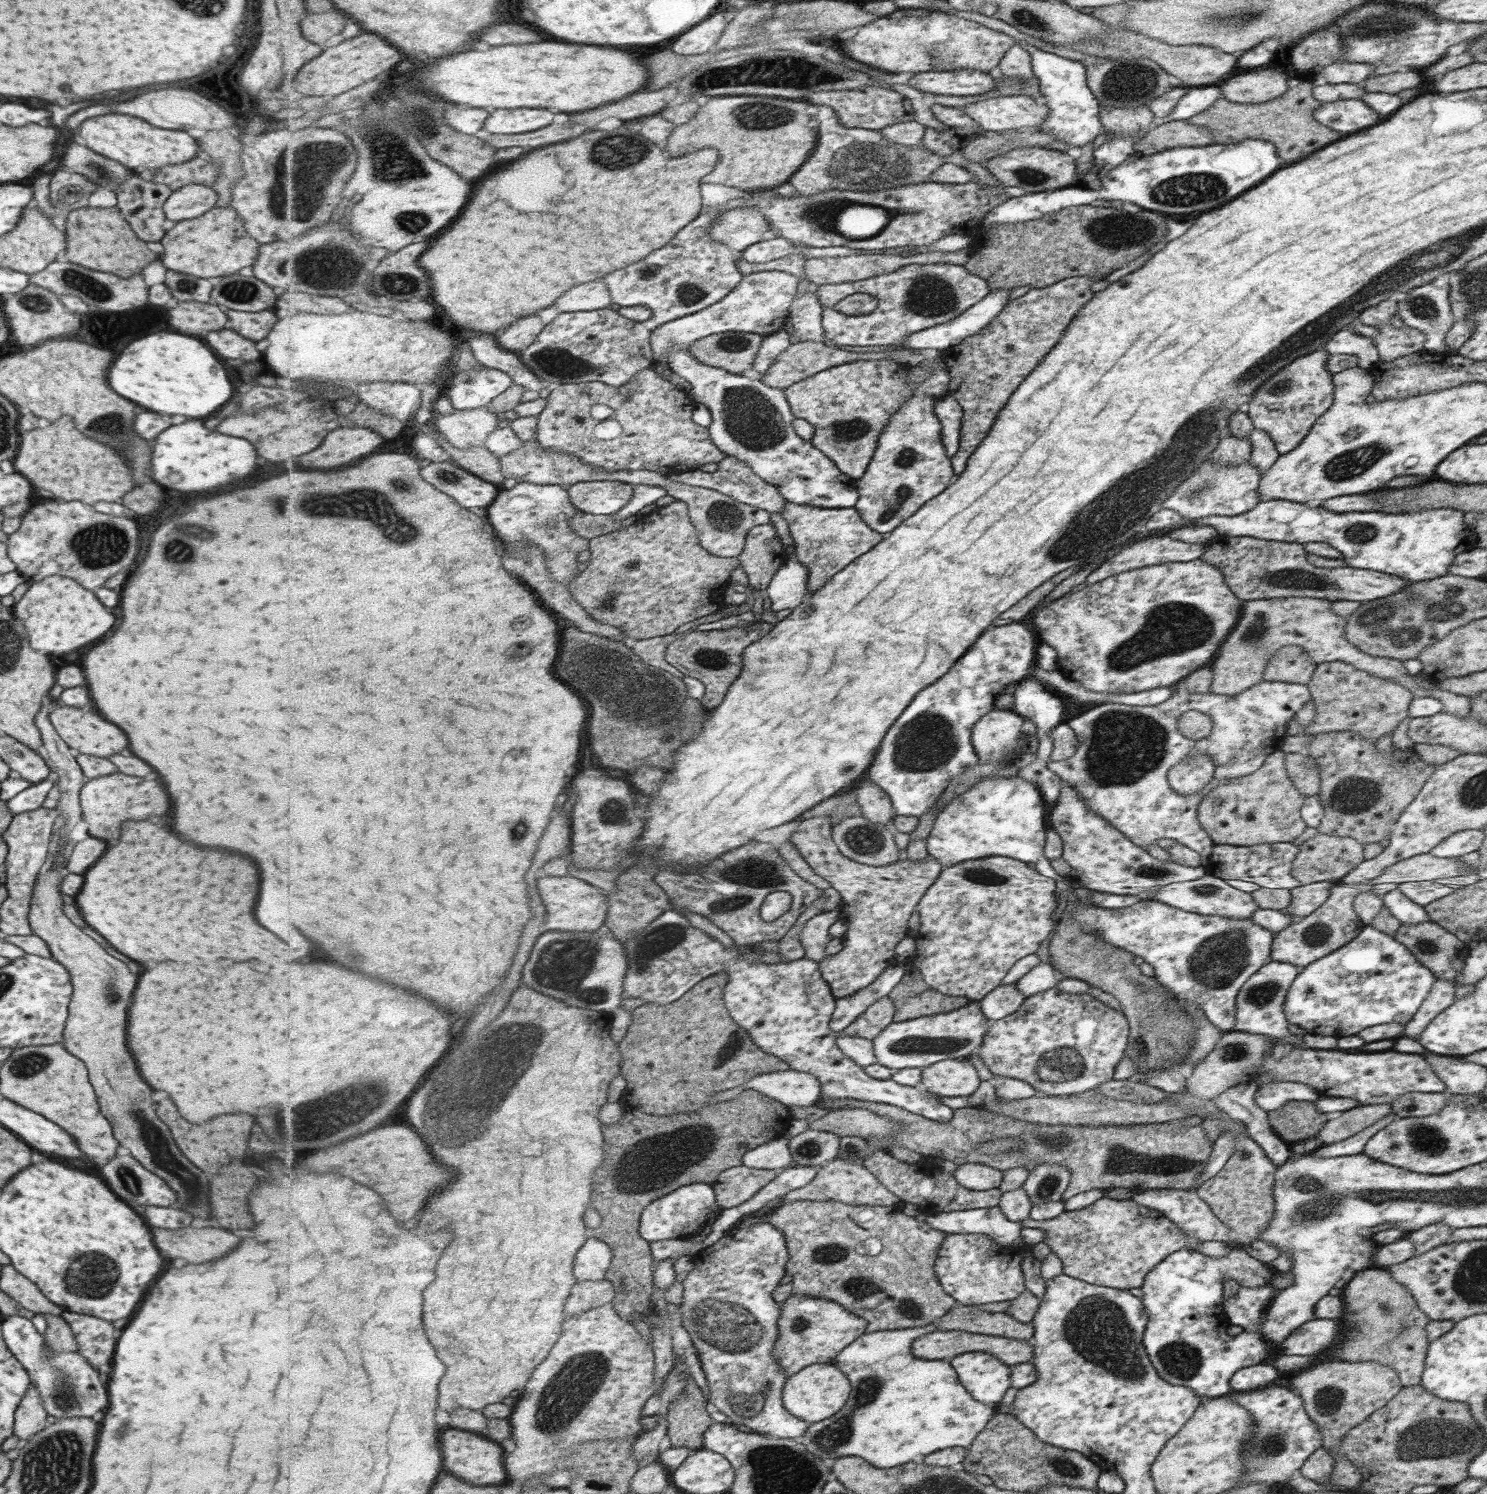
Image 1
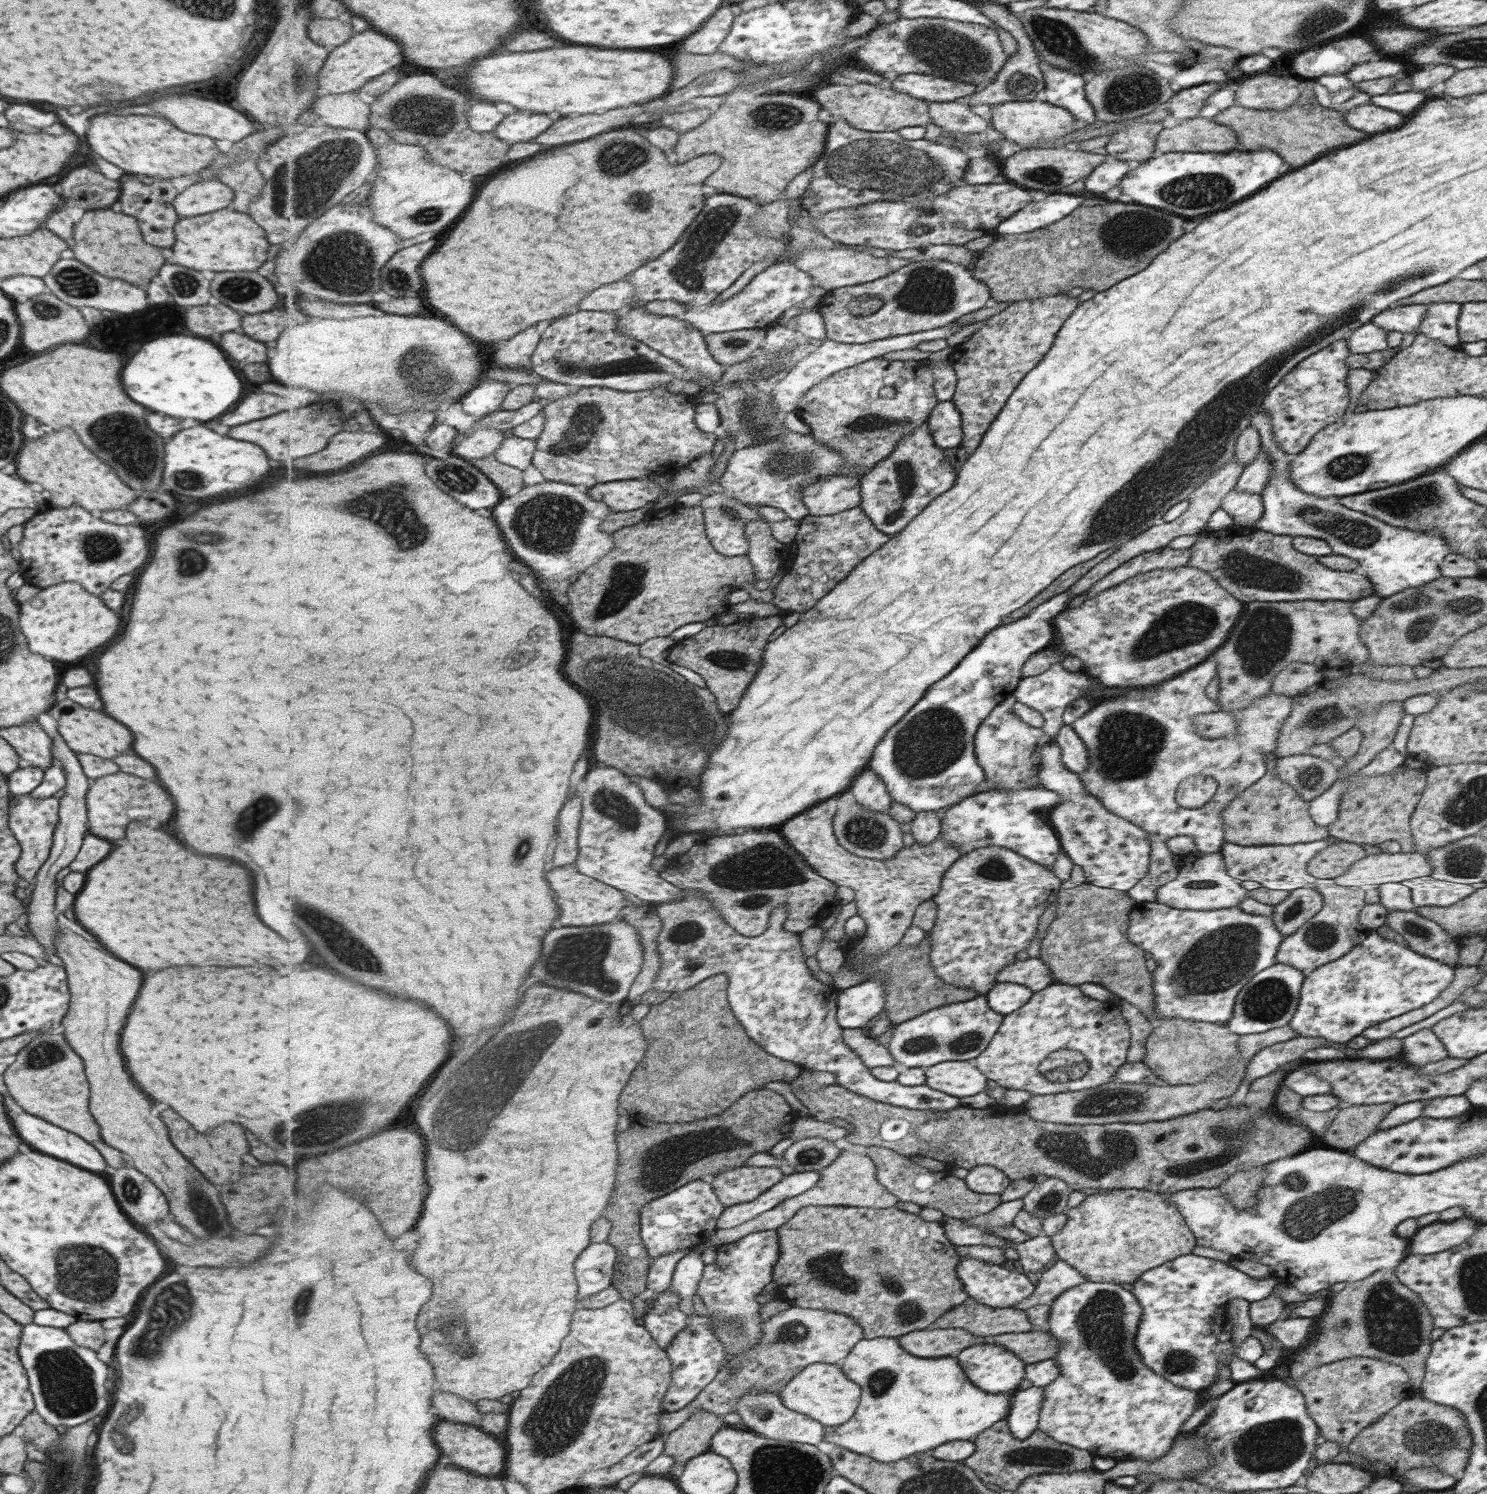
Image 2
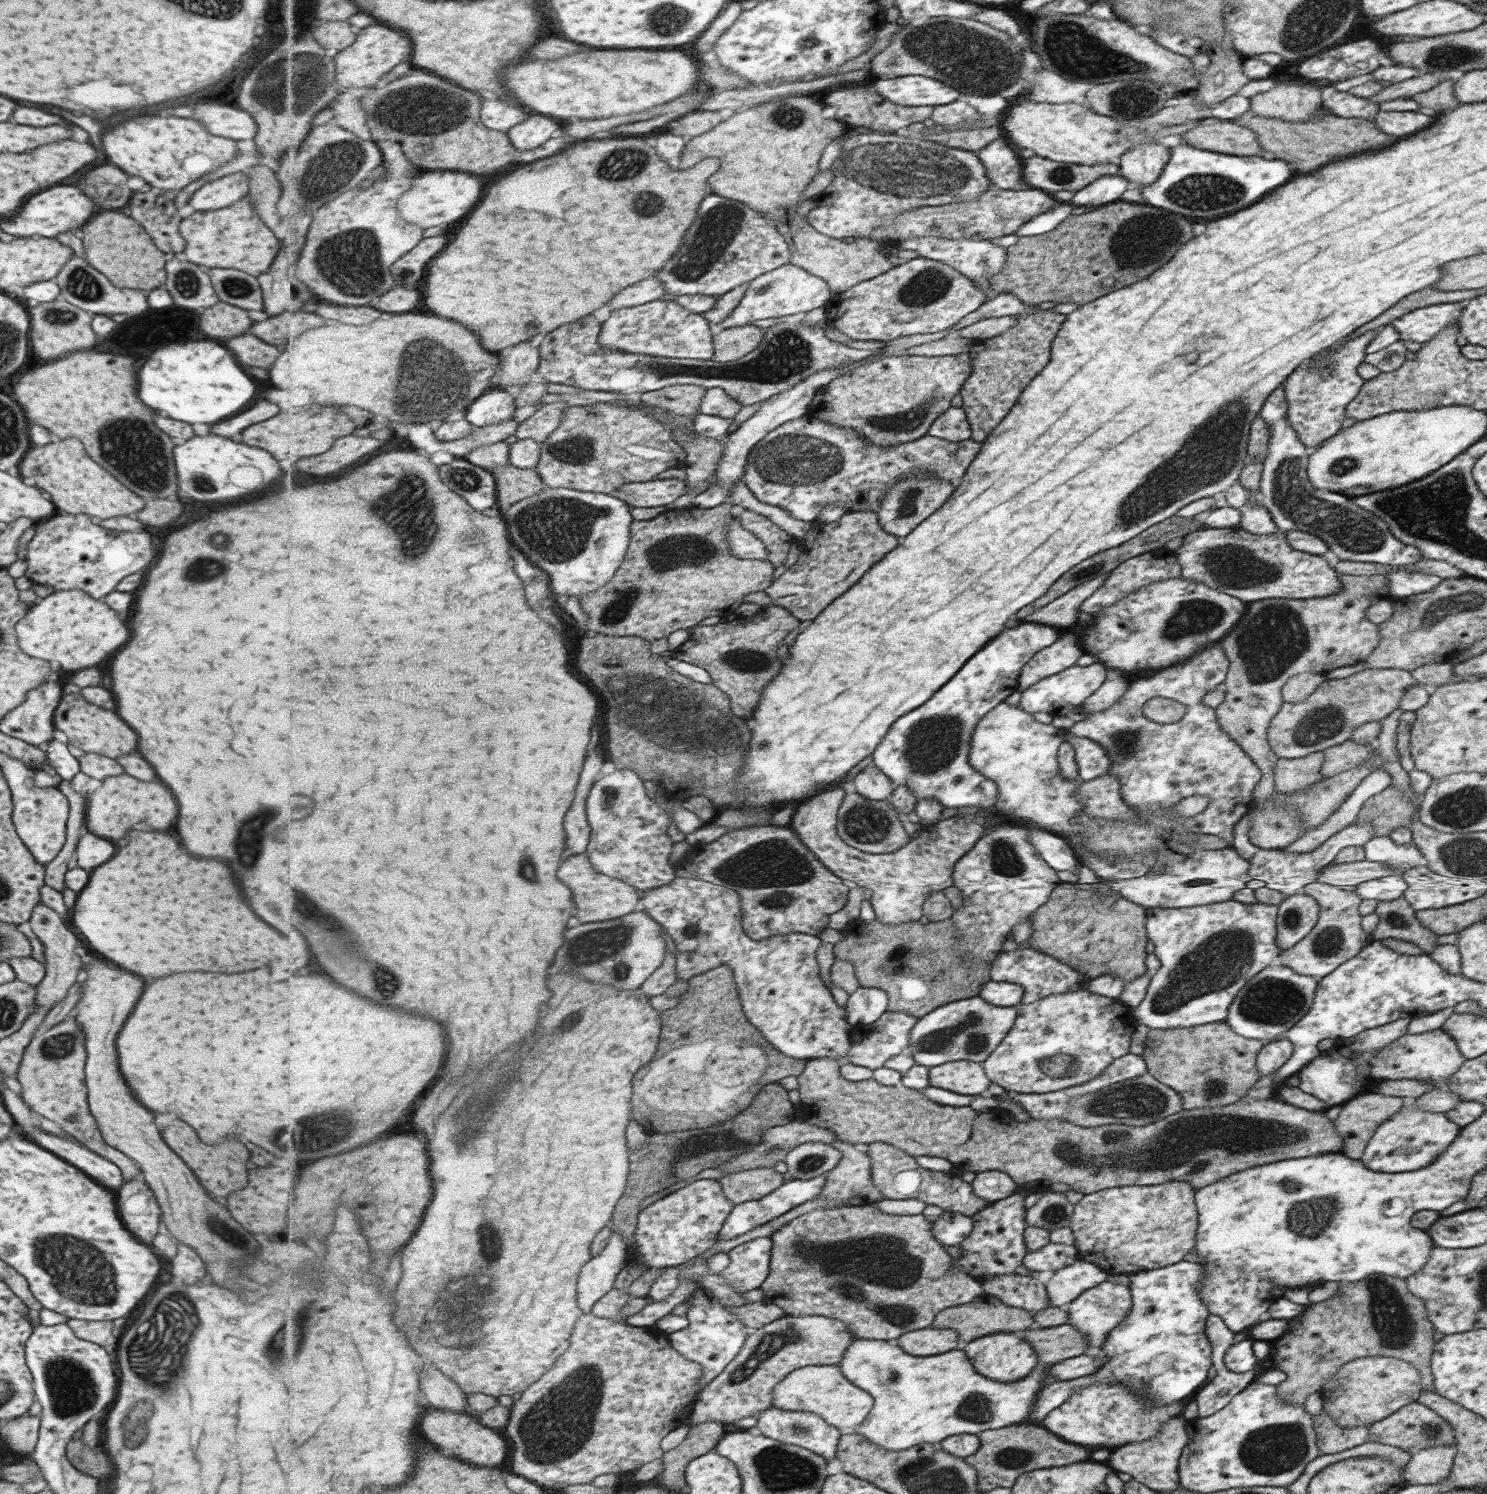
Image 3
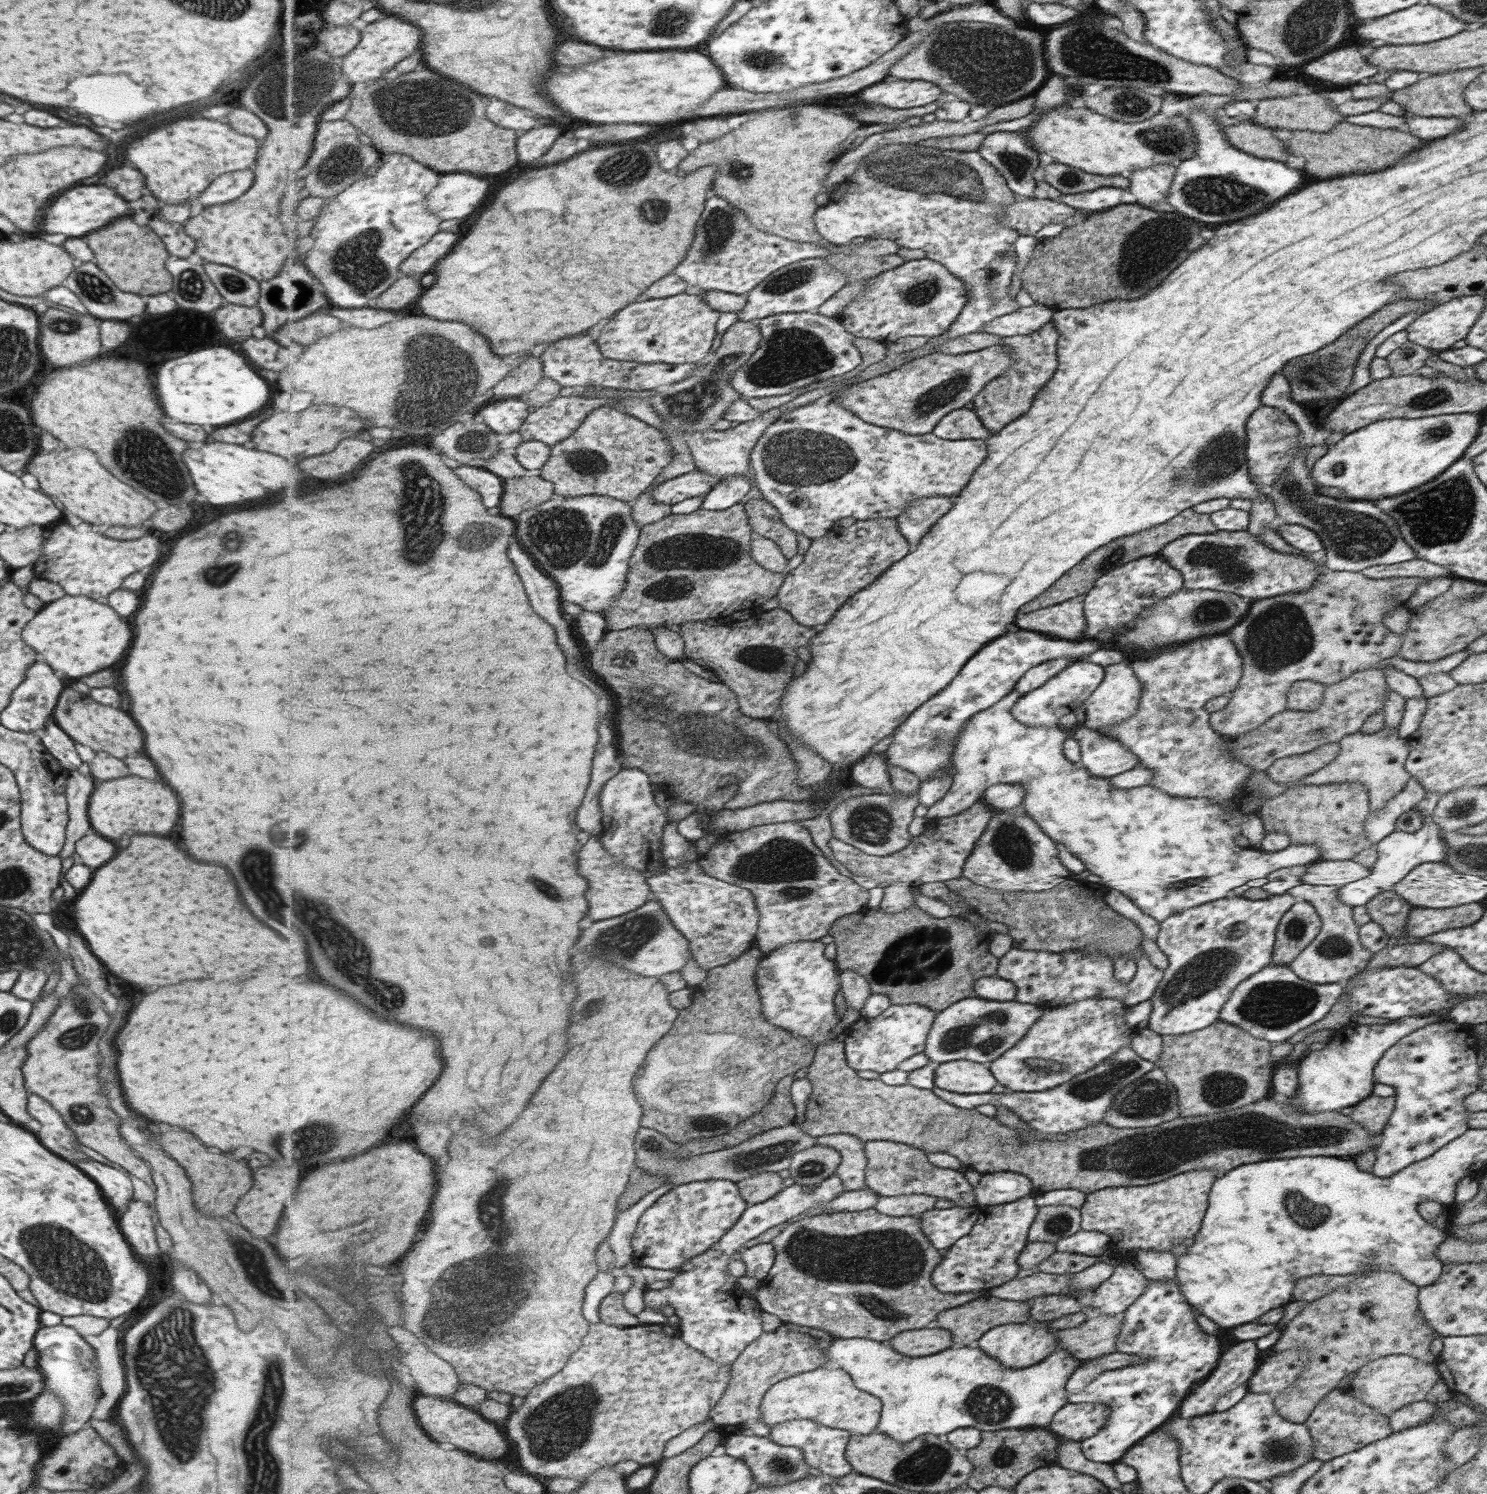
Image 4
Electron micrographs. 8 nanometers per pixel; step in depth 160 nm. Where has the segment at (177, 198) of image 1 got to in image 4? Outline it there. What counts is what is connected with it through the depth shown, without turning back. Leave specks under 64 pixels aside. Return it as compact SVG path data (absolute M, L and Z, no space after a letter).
M243 169L220 174L198 196L195 203L200 208L210 207L216 204L227 203L249 191L254 182L254 171Z

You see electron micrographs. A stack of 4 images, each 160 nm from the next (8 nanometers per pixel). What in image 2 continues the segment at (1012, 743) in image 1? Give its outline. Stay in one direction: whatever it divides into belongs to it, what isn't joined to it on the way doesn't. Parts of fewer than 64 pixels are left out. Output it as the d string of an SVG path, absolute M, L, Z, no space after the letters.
M1007 695L997 705L997 712L993 712L993 716L989 716L989 720L985 720L985 724L981 724L981 732L977 732L977 740L973 740L973 744L976 745L976 759L981 768L984 768L985 776L991 782L990 789L1023 790L1032 788L1036 781L1039 781L1041 749L1052 742L1050 736L1046 735L1041 727L1031 727L1012 713L1011 706L1014 702L1014 696Z

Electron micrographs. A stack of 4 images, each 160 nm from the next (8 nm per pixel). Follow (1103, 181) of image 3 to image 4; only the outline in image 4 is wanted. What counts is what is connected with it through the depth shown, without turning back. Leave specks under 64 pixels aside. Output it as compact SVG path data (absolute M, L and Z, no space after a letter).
M1102 186L1091 192L1080 192L1079 194L1061 195L1061 202L1071 208L1079 209L1081 212L1093 213L1104 211L1121 204L1121 194L1123 188L1113 188L1112 186Z

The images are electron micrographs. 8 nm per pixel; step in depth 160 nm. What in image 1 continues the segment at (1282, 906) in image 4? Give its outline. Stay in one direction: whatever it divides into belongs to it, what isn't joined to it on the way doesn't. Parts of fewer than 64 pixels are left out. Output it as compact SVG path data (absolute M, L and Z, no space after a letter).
M1057 881L1057 888L1061 890L1070 891L1067 895L1065 911L1072 914L1074 921L1080 924L1080 927L1089 933L1095 933L1102 941L1107 941L1109 944L1117 945L1117 948L1124 948L1127 952L1132 952L1134 956L1140 956L1144 962L1151 965L1154 970L1154 979L1161 985L1164 986L1169 993L1172 993L1179 1001L1187 1000L1187 1002L1193 1002L1199 1006L1199 1010L1204 1012L1205 1018L1214 1024L1218 1029L1221 1029L1223 1033L1227 1031L1235 1030L1236 1022L1236 996L1239 994L1239 989L1243 986L1244 982L1253 975L1254 972L1260 970L1265 963L1271 959L1271 946L1273 943L1272 932L1269 929L1263 928L1261 925L1253 922L1249 919L1232 919L1222 916L1203 916L1197 913L1185 912L1178 908L1173 908L1169 905L1163 904L1161 901L1151 899L1149 901L1138 900L1131 906L1125 908L1101 908L1095 905L1084 906L1076 900L1076 896L1072 895L1072 891L1066 882Z

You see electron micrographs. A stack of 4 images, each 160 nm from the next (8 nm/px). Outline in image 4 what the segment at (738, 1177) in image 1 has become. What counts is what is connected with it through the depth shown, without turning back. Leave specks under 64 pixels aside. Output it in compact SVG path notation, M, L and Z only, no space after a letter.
M761 1172L737 1184L741 1195L751 1205L759 1204L773 1198L785 1189L783 1179L776 1172Z

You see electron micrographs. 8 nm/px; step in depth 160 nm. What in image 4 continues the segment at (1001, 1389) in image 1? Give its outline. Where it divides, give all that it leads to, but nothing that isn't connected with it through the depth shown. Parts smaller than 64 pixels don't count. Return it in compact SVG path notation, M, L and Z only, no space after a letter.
M1005 1324L991 1328L980 1336L979 1348L989 1352L989 1356L997 1359L1004 1367L1018 1369L1039 1363L1052 1354L1058 1346L1054 1331L1049 1327L1035 1328L1033 1324Z

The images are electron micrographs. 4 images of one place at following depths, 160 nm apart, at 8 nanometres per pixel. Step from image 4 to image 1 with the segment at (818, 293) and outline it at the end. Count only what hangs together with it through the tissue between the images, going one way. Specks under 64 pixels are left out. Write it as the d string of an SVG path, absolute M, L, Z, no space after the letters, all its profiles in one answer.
M779 270L759 271L745 275L739 286L719 303L657 327L649 336L649 347L654 350L657 362L667 363L668 356L677 349L689 347L695 341L714 334L735 331L765 336L783 331L799 282L801 279L797 276Z

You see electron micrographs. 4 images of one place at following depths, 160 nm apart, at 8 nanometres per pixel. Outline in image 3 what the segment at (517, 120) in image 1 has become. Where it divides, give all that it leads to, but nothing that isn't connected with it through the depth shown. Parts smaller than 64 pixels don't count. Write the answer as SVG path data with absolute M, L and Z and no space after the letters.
M533 116L527 122L517 124L508 136L512 143L518 148L519 152L523 150L535 150L543 146L547 140L559 138L563 134L561 126L553 122L547 116Z

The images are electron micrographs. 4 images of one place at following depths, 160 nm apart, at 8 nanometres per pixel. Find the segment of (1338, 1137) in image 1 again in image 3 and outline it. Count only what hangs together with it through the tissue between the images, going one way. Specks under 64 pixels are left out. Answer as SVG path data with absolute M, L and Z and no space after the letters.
M1374 1092L1347 1100L1333 1122L1333 1128L1344 1140L1341 1154L1353 1160L1361 1158L1377 1126L1397 1113L1406 1102L1400 1097L1387 1097Z

